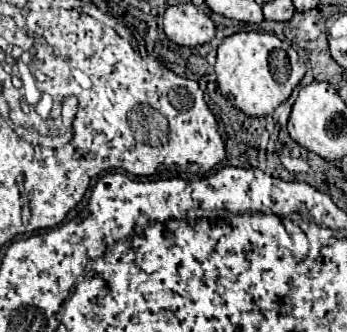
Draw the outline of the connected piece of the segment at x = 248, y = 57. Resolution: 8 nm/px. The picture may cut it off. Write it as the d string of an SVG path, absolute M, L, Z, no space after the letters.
M235 32L227 36L217 50L215 74L221 94L229 98L233 106L247 116L267 116L285 102L301 82L305 76L305 62L287 40L279 40L275 34Z

